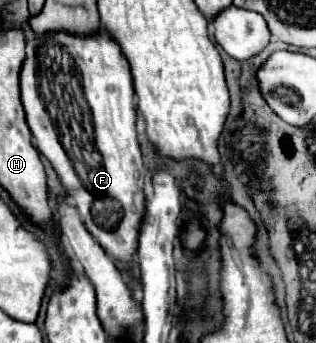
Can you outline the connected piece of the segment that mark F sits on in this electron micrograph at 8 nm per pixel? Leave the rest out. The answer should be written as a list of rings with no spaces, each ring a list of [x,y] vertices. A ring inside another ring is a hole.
[[[103,28],[89,37],[77,37],[67,33],[37,35],[21,69],[21,101],[25,107],[27,123],[35,137],[37,149],[51,161],[61,177],[69,197],[75,199],[75,207],[87,227],[105,253],[121,265],[131,285],[139,283],[133,273],[137,267],[137,243],[139,229],[145,215],[145,165],[137,139],[137,105],[133,101],[131,73],[121,49],[109,41]],[[91,69],[121,69],[123,73],[91,73]]]

